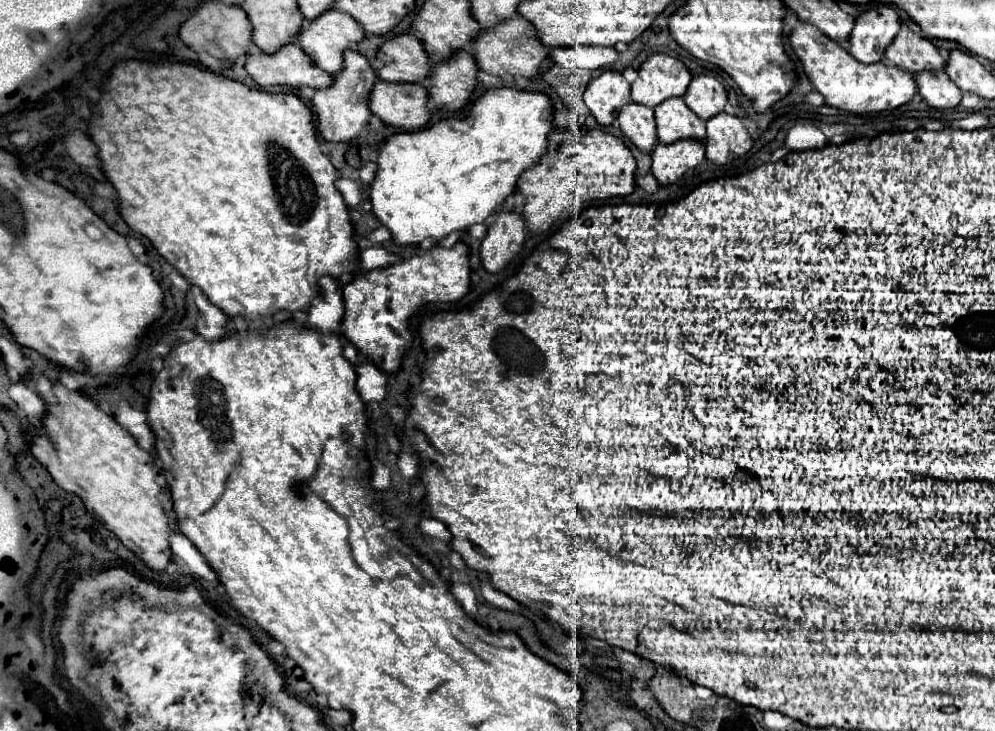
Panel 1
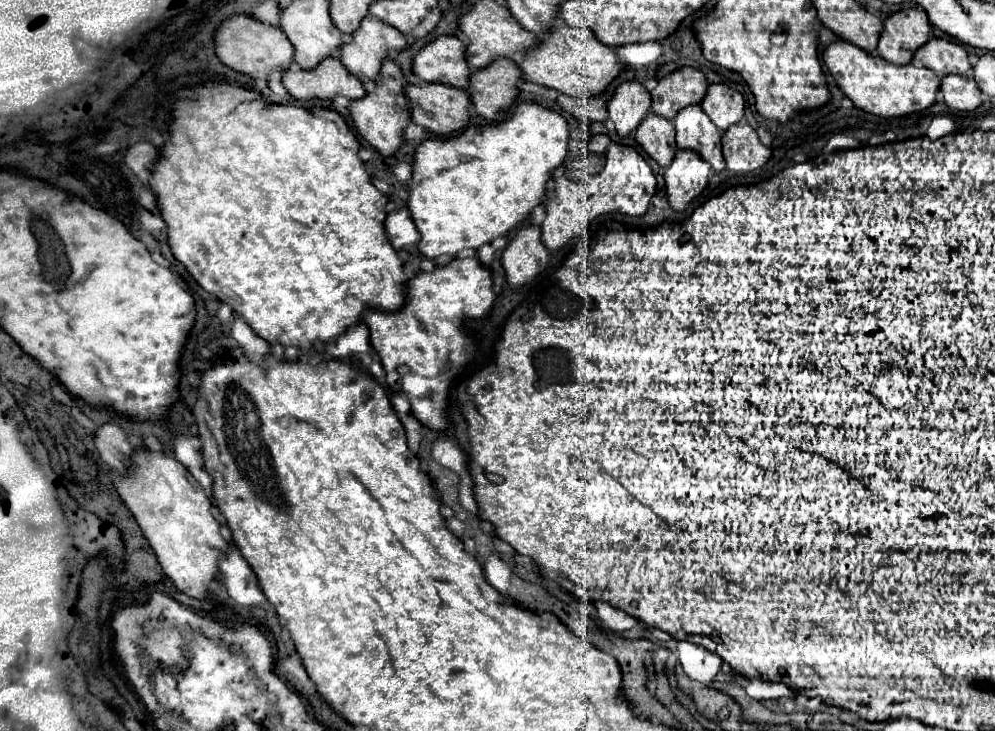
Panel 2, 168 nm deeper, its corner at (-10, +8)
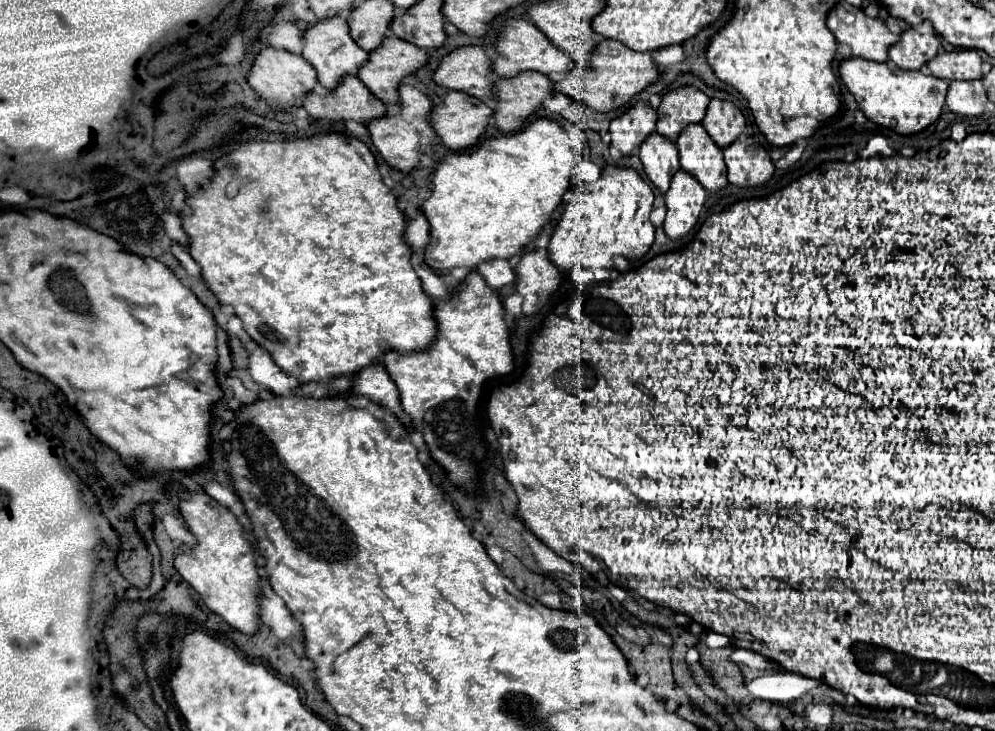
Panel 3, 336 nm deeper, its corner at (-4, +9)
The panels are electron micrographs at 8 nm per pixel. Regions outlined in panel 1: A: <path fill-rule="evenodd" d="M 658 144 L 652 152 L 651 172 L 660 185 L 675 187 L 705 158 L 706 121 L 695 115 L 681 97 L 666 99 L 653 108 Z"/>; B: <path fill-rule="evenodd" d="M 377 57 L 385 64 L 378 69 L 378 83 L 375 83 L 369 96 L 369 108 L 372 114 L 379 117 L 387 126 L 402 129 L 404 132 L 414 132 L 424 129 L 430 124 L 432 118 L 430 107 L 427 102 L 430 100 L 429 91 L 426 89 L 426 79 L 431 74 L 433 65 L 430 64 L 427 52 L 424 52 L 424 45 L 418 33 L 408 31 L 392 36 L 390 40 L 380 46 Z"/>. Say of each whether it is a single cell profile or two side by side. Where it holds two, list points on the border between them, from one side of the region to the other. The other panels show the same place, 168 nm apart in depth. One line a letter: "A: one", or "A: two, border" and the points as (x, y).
A: two, border (658, 143), (667, 144), (680, 139), (701, 140), (704, 143)
B: two, border (379, 79), (391, 82), (424, 83)

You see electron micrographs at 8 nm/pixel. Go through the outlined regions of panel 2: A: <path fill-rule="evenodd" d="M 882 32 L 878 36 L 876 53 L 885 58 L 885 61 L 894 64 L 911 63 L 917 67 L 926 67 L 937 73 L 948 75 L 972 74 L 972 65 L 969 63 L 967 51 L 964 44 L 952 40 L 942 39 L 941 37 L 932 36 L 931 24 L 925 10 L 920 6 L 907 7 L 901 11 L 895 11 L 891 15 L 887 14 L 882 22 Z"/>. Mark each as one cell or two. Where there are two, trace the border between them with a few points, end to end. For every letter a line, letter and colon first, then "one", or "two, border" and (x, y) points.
A: two, border (931, 35), (912, 53), (910, 62)

